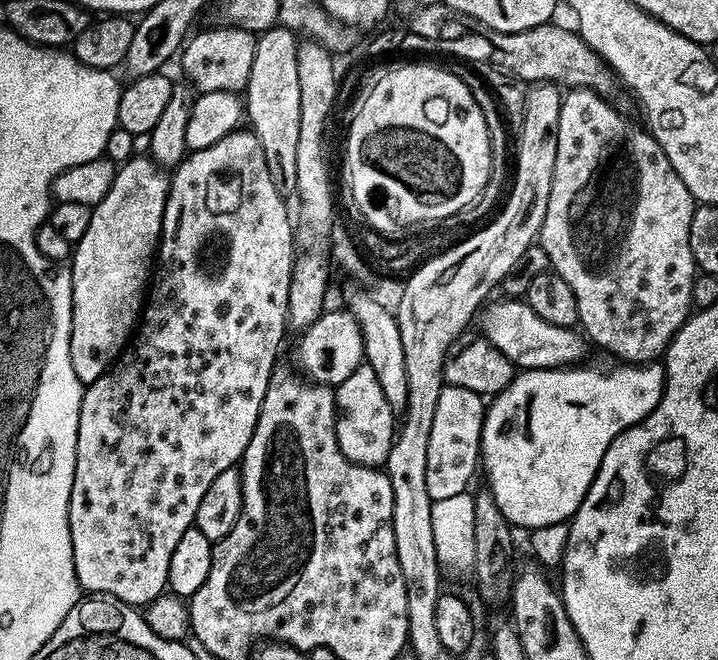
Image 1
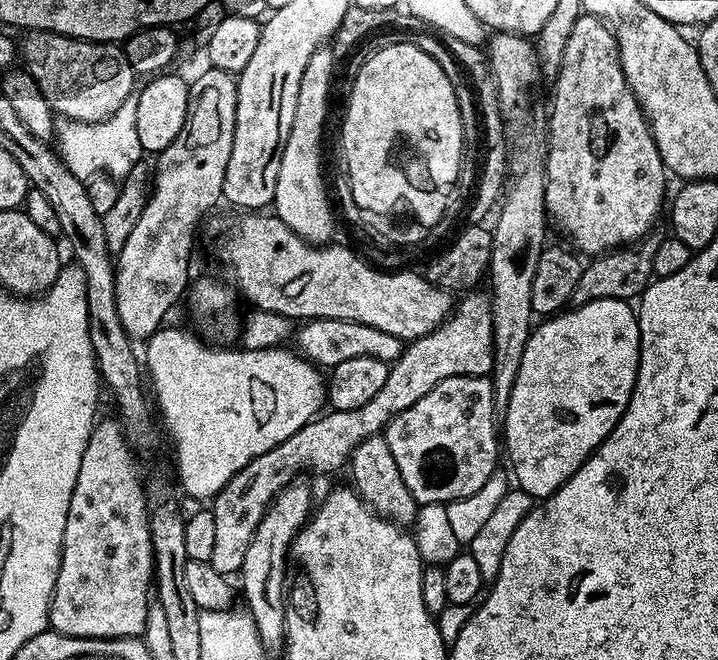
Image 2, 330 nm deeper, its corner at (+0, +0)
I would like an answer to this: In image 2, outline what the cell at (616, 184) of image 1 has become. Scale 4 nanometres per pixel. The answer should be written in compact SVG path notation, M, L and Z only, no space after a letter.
M581 14L574 22L554 84L552 117L546 120L548 157L544 160L544 206L551 223L572 239L571 247L577 253L588 252L589 257L643 241L640 239L655 226L664 204L666 169L644 111L624 77L616 36L603 20Z

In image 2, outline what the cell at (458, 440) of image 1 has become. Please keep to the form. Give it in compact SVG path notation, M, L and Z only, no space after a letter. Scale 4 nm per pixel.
M455 376L454 378L446 378L446 382L438 382L438 386L434 386L434 390L430 390L430 394L426 394L426 398L418 398L418 402L414 402L414 406L410 406L410 410L402 410L402 414L398 414L384 427L382 434L390 446L390 454L394 454L394 462L398 462L398 470L402 470L402 482L406 482L406 490L410 490L417 505L426 503L449 504L451 500L470 498L470 494L474 494L474 490L480 489L486 482L486 478L490 478L490 474L497 471L496 455L499 452L501 455L502 444L498 439L498 420L495 415L495 408L492 405L492 386L488 376Z

